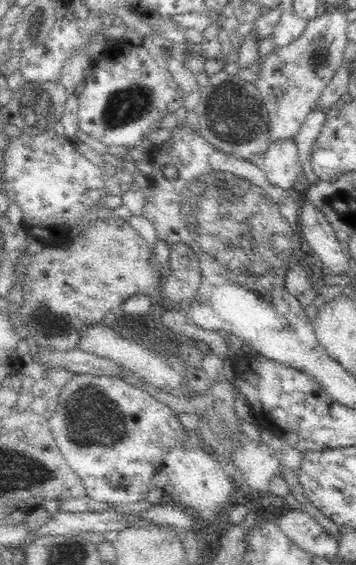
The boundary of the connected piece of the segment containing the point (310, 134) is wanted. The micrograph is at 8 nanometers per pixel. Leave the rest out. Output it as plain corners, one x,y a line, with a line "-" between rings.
314,108
309,112
308,118
302,123
298,134
294,136
295,143
297,144
299,161
301,162
301,170
311,183
317,183
320,180
320,178
316,176
312,166
311,150
325,120
326,111

